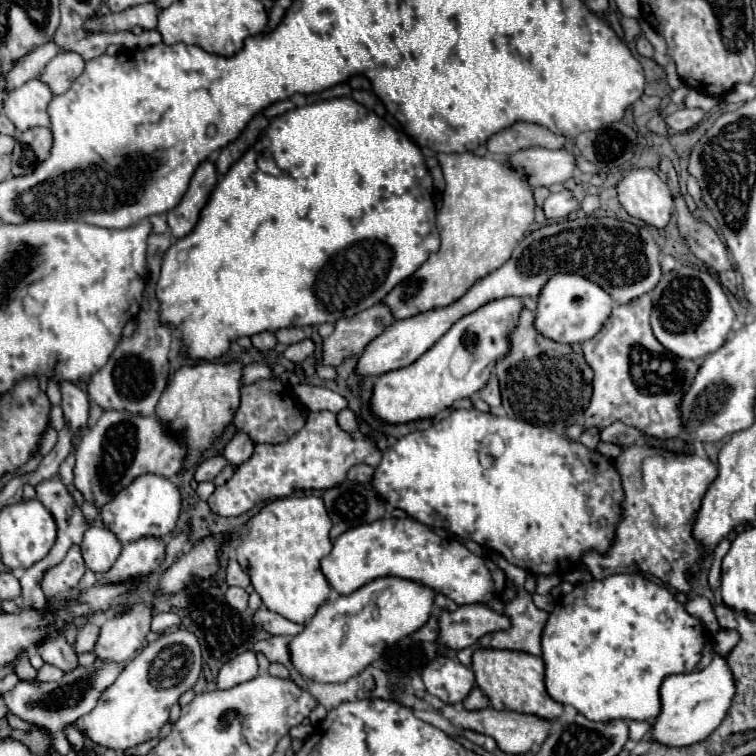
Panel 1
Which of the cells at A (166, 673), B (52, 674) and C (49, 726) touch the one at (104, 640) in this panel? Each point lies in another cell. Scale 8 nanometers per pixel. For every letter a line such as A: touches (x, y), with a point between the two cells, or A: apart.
A: touches (136, 653)
B: apart
C: touches (110, 662)

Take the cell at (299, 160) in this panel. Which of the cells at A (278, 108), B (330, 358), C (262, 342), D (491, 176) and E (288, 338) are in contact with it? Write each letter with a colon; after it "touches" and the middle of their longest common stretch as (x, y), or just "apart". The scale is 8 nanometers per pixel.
A: touches (283, 112)
B: touches (358, 312)
C: touches (262, 331)
D: touches (425, 260)
E: touches (287, 327)

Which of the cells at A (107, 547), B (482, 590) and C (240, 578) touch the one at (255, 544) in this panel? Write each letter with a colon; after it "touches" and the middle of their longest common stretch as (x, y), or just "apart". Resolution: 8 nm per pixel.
A: apart
B: touches (322, 569)
C: touches (243, 569)

